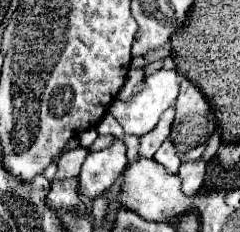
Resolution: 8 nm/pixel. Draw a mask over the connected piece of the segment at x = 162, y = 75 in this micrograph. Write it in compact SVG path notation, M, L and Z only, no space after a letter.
M159 69L153 75L147 75L143 81L139 81L129 99L125 99L125 101L117 99L109 107L109 111L119 121L119 125L123 127L125 133L141 137L147 131L151 131L157 125L161 113L175 103L177 93L179 93L179 81L181 81L181 75L175 69Z

